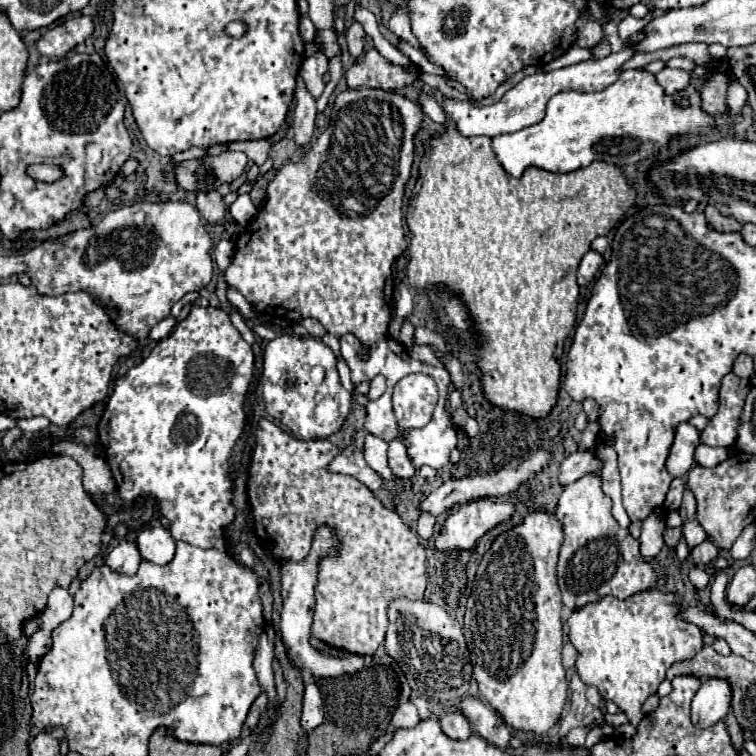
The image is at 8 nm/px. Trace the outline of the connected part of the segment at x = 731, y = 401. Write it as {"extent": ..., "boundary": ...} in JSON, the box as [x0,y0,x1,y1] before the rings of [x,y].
{"extent":[700,372,752,446],"boundary":[[[728,372],[720,384],[720,408],[708,426],[702,430],[700,440],[706,446],[732,446],[736,440],[736,428],[740,422],[740,412],[744,408],[744,396],[750,392],[752,384],[746,378],[738,378]]]}

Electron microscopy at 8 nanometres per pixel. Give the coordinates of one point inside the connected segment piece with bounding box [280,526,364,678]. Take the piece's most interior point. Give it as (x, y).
(298, 578)

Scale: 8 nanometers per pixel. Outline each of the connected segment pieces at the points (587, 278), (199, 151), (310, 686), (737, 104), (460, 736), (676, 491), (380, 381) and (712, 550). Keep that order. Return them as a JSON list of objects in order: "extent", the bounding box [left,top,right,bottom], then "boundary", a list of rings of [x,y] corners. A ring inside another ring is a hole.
[{"extent":[578,250,604,286],"boundary":[[[594,250],[586,252],[584,258],[582,258],[582,262],[580,262],[580,268],[578,268],[578,284],[580,284],[580,286],[590,284],[590,282],[594,280],[596,272],[600,270],[602,262],[604,262],[604,260],[602,260],[602,256],[600,256],[598,252],[594,252]]]},{"extent":[171,147,207,162],"boundary":[[[192,147],[187,151],[176,153],[171,157],[173,162],[181,162],[190,159],[200,159],[207,154],[207,149]]]},{"extent":[302,680,324,730],"boundary":[[[314,680],[306,684],[304,690],[304,708],[302,708],[302,728],[304,730],[314,730],[320,726],[324,720],[324,710],[322,710],[322,692]]]},{"extent":[726,80,746,116],"boundary":[[[730,80],[730,82],[728,82],[728,92],[726,92],[728,116],[738,114],[744,104],[746,104],[746,90],[744,90],[736,80]]]},{"extent":[440,712,472,740],"boundary":[[[452,712],[452,714],[442,716],[440,726],[442,726],[442,732],[454,740],[466,740],[472,734],[468,720],[460,712]]]},{"extent":[664,478,684,510],"boundary":[[[674,478],[672,484],[670,484],[670,490],[666,494],[666,500],[664,500],[664,508],[666,510],[678,510],[680,508],[680,502],[682,502],[682,492],[684,492],[684,480],[682,478]]]},{"extent":[367,375,386,400],"boundary":[[[377,375],[372,382],[370,382],[370,391],[367,394],[369,400],[377,400],[384,394],[386,390],[386,378],[382,375]]]},{"extent":[690,540,718,566],"boundary":[[[704,540],[702,544],[698,544],[690,550],[690,556],[692,556],[696,566],[706,566],[718,556],[718,548],[710,540]]]}]

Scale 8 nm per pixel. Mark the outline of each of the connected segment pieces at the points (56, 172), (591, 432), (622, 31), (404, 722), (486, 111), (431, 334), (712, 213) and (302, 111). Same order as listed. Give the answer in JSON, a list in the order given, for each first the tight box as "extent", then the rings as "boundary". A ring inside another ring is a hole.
[{"extent":[26,164,62,182],"boundary":[[[48,164],[28,166],[26,172],[28,172],[28,176],[32,176],[34,180],[40,180],[40,182],[56,182],[56,180],[62,176],[60,168],[52,168],[52,166],[48,166]]]},{"extent":[582,422,600,450],"boundary":[[[590,422],[588,428],[582,432],[582,446],[584,446],[586,450],[594,450],[598,438],[600,438],[600,424],[598,424],[598,422],[594,422],[594,424]]]},{"extent":[618,10,653,40],"boundary":[[[649,10],[646,17],[643,19],[636,19],[631,15],[624,18],[618,26],[619,37],[625,40],[632,34],[638,32],[638,30],[643,29],[643,27],[652,20],[653,10]]]},{"extent":[390,702,420,728],"boundary":[[[402,702],[396,708],[396,712],[390,720],[390,726],[392,728],[414,728],[418,722],[420,722],[420,716],[418,716],[416,706],[410,704],[410,702]]]},{"extent":[444,46,636,138],"boundary":[[[628,46],[626,50],[622,50],[618,54],[572,64],[572,66],[566,66],[560,70],[552,70],[552,72],[538,72],[534,76],[526,76],[520,84],[516,84],[512,90],[508,90],[500,102],[496,102],[492,106],[478,108],[478,106],[472,106],[470,102],[446,100],[444,110],[448,112],[452,122],[458,126],[462,136],[490,136],[490,138],[494,138],[500,134],[512,134],[512,132],[518,132],[522,128],[528,128],[528,126],[540,122],[544,118],[544,110],[546,110],[548,100],[558,92],[566,92],[566,90],[598,92],[598,90],[608,88],[622,74],[622,64],[626,60],[630,60],[634,54],[636,54],[636,50]]]},{"extent":[414,326,446,356],"boundary":[[[416,326],[414,328],[414,344],[432,344],[432,346],[436,346],[440,356],[446,352],[444,338],[438,332],[434,332],[434,330],[426,328],[426,326]]]},{"extent":[704,205,742,232],"boundary":[[[708,205],[704,213],[710,228],[719,232],[739,232],[741,230],[742,225],[732,218],[732,216],[723,216],[716,207],[709,206],[714,205]]]},{"extent":[294,78,316,148],"boundary":[[[298,78],[296,88],[296,110],[294,110],[294,142],[298,148],[306,146],[314,134],[314,118],[316,118],[316,100],[304,88],[304,82]]]}]

